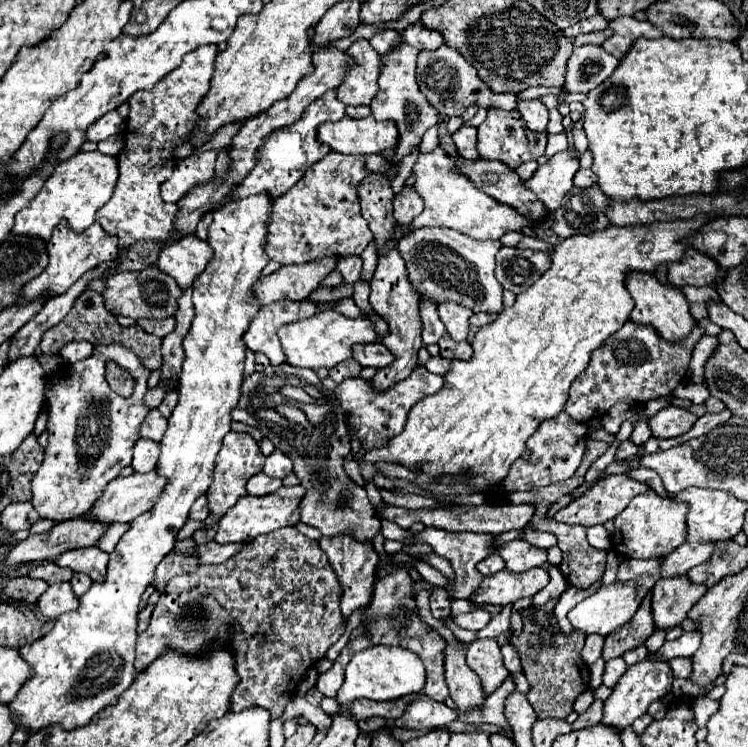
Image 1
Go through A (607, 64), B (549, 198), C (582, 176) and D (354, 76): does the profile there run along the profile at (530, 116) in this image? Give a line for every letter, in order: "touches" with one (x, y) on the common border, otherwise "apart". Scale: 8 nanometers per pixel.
A: apart
B: apart
C: apart
D: apart

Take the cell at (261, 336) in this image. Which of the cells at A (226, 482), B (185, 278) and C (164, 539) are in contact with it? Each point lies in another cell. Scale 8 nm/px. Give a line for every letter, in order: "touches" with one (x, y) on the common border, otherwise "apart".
A: apart
B: apart
C: touches (248, 327)

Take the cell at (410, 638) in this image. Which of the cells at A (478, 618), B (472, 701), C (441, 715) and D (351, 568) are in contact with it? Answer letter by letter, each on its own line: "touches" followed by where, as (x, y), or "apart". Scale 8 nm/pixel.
A: apart
B: touches (444, 671)
C: touches (432, 699)
D: touches (372, 595)

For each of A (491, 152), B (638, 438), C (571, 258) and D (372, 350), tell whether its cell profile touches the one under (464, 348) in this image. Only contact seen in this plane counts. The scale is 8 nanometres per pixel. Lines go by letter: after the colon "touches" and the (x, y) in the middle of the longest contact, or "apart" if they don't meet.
A: apart
B: apart
C: touches (466, 359)
D: apart

